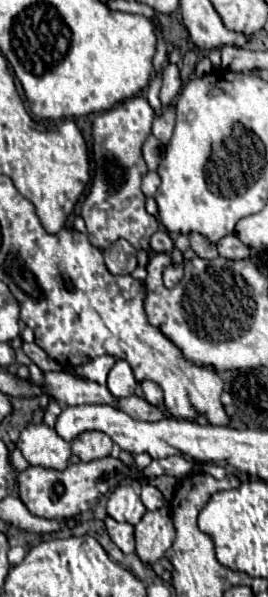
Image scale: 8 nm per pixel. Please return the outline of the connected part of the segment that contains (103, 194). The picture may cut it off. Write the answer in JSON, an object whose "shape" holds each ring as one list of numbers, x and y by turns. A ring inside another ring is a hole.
{"shape":[[132,97,132,99,126,99,124,103,120,103,118,107,100,113,92,123,94,177,92,177,90,191,82,201,80,215,86,221,86,233,88,233,90,243,98,249,106,249,120,237,130,241,136,249,148,249,148,241,150,241,152,233,158,231,156,217,144,209,146,195,141,190,142,177,148,173,148,167,142,157,142,145,144,145,146,137,150,135,152,121,154,121,154,111,150,109,150,103,146,101,146,97]]}

